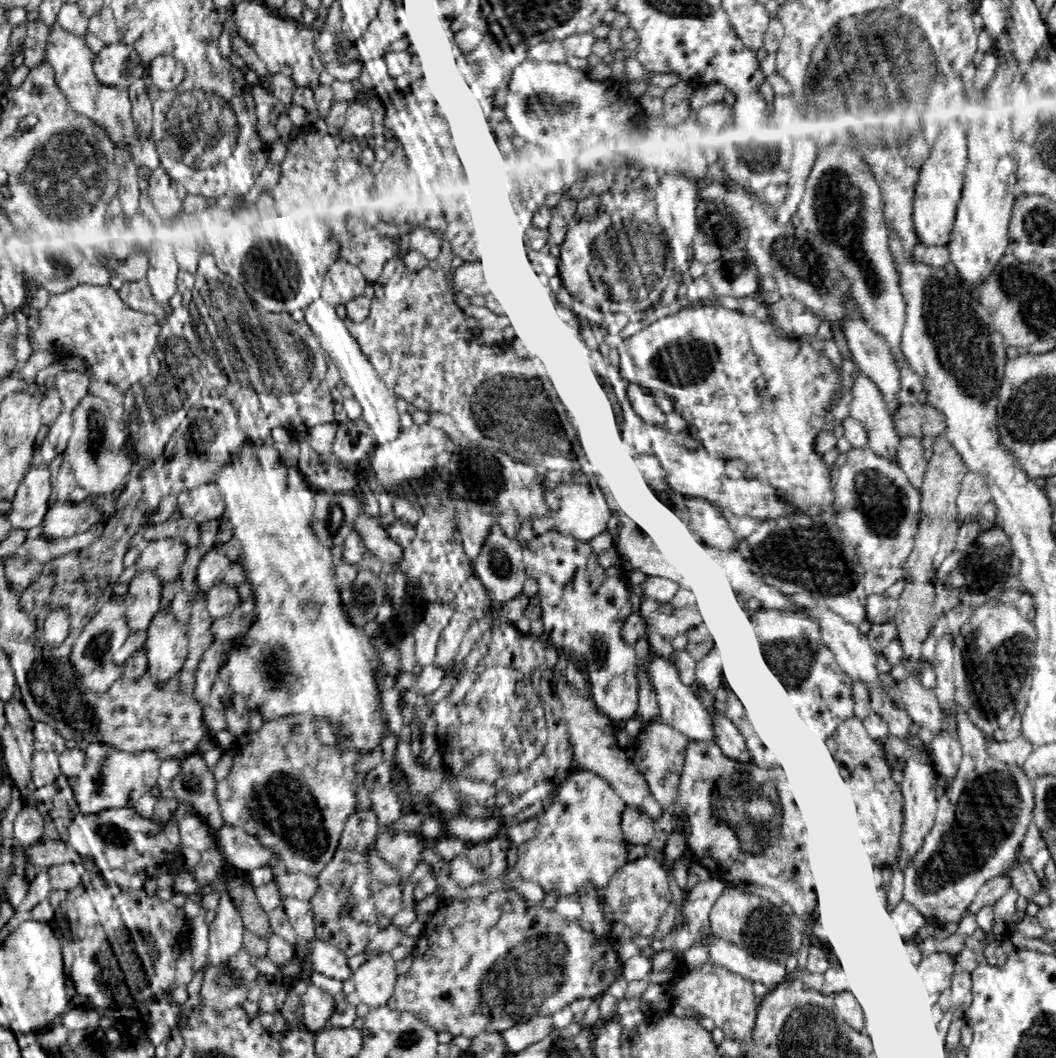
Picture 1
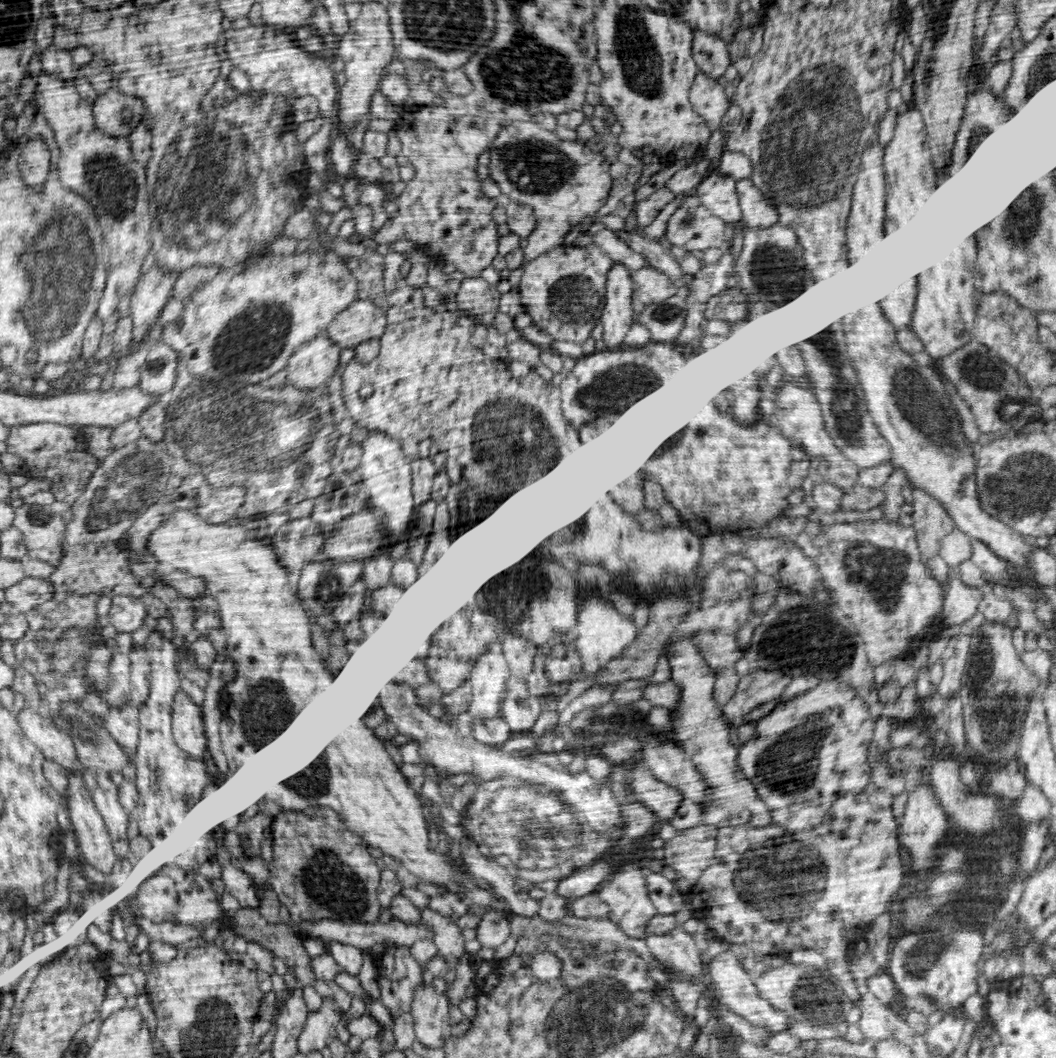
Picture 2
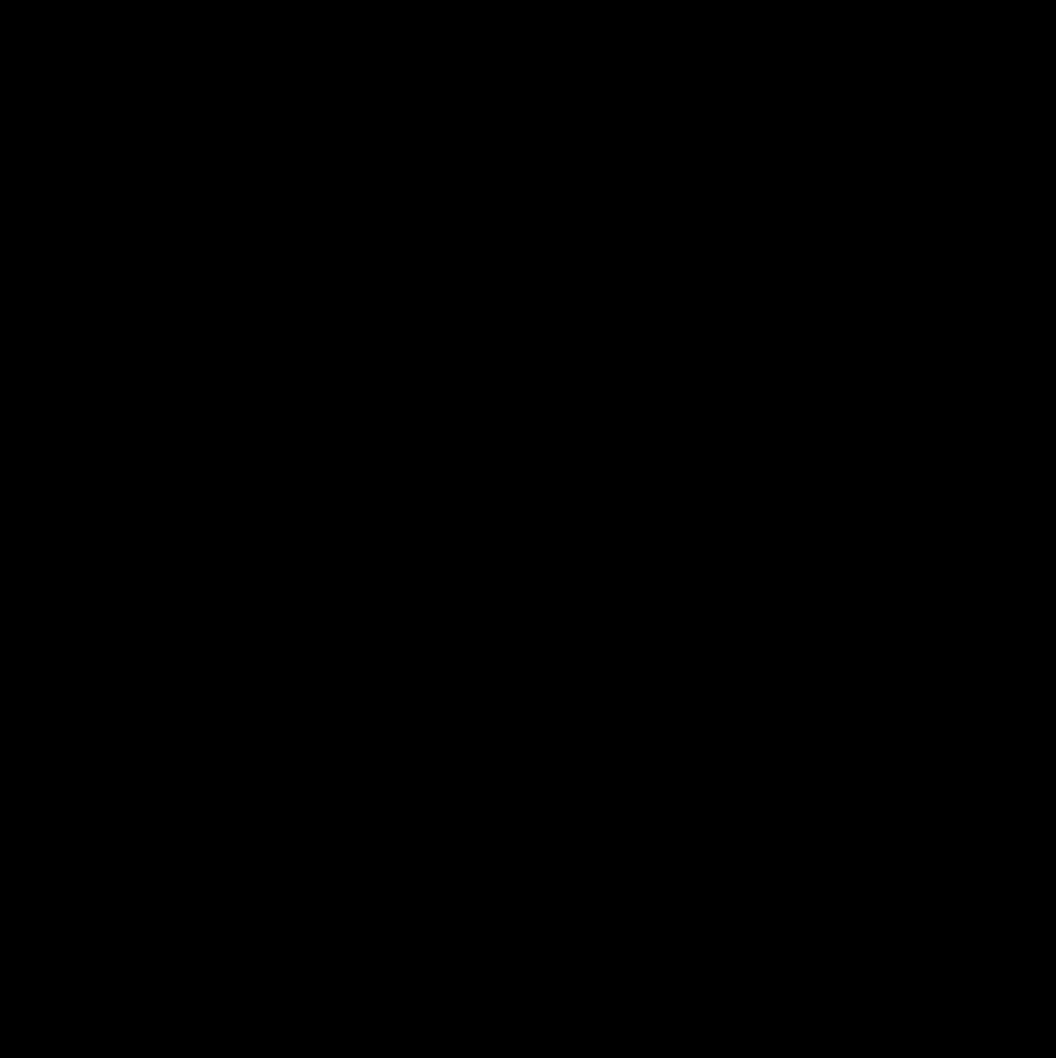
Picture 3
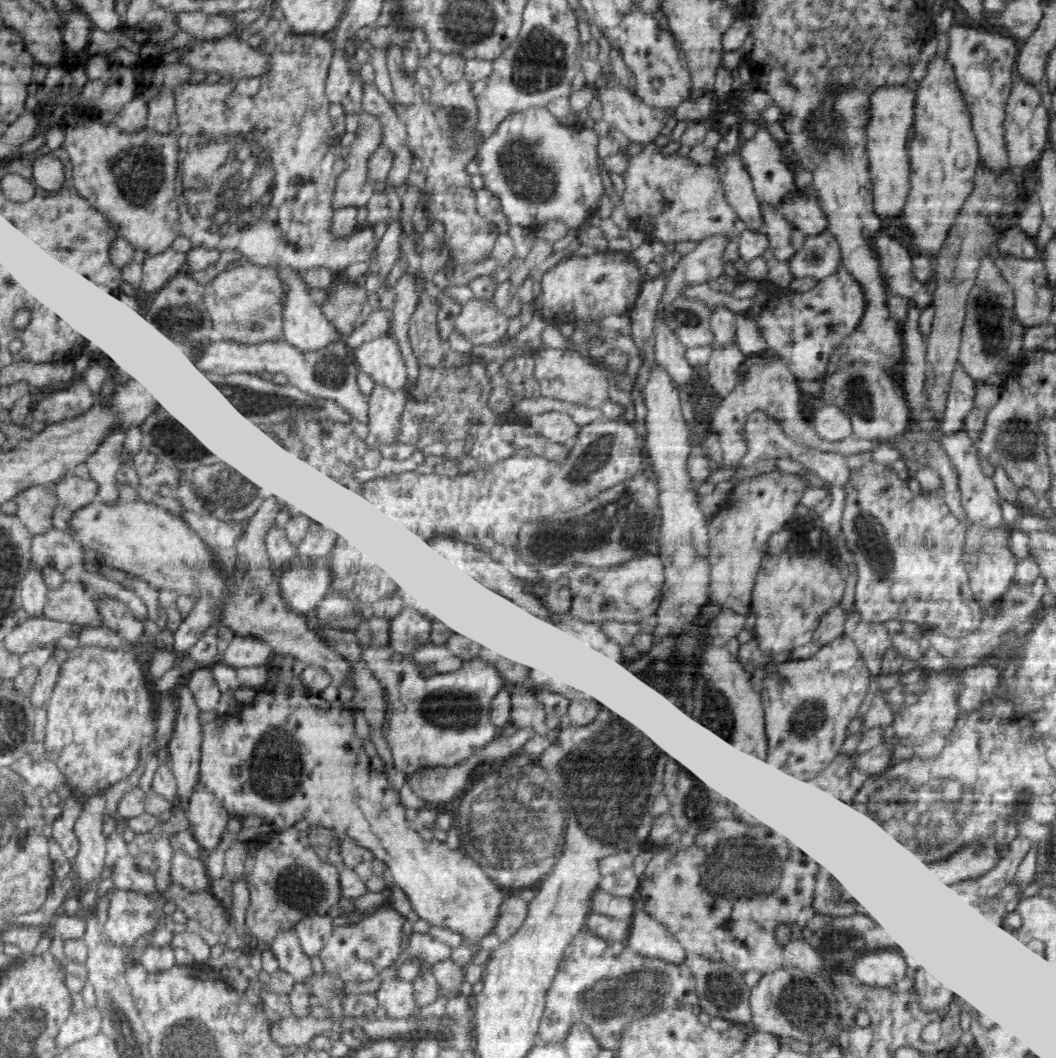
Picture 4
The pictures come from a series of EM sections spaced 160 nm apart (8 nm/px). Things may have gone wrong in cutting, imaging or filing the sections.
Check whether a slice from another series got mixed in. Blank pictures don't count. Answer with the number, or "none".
none

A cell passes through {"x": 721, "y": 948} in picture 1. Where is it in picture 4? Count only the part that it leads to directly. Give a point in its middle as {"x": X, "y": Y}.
{"x": 649, "y": 938}

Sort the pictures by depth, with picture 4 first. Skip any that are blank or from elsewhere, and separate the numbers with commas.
4, 2, 1

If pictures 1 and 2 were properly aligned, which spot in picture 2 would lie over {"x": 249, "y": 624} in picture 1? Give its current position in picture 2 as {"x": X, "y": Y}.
{"x": 241, "y": 681}

